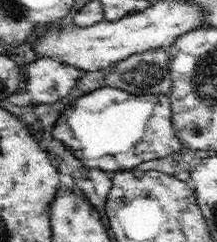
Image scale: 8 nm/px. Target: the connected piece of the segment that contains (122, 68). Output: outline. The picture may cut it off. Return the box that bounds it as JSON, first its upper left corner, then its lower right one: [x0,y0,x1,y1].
[103,48,172,95]

